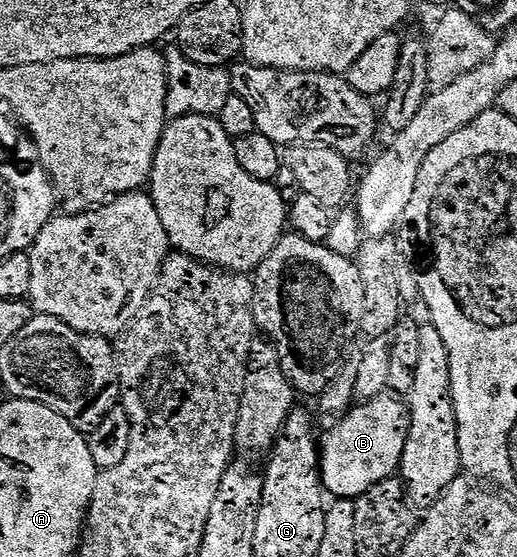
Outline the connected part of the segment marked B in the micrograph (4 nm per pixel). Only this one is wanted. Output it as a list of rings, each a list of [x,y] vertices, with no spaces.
[[[389,394],[358,403],[338,422],[328,429],[333,440],[329,441],[329,461],[320,461],[319,479],[329,480],[324,488],[328,495],[351,502],[371,486],[398,475],[403,450],[409,433],[409,410],[404,399],[396,400]]]

